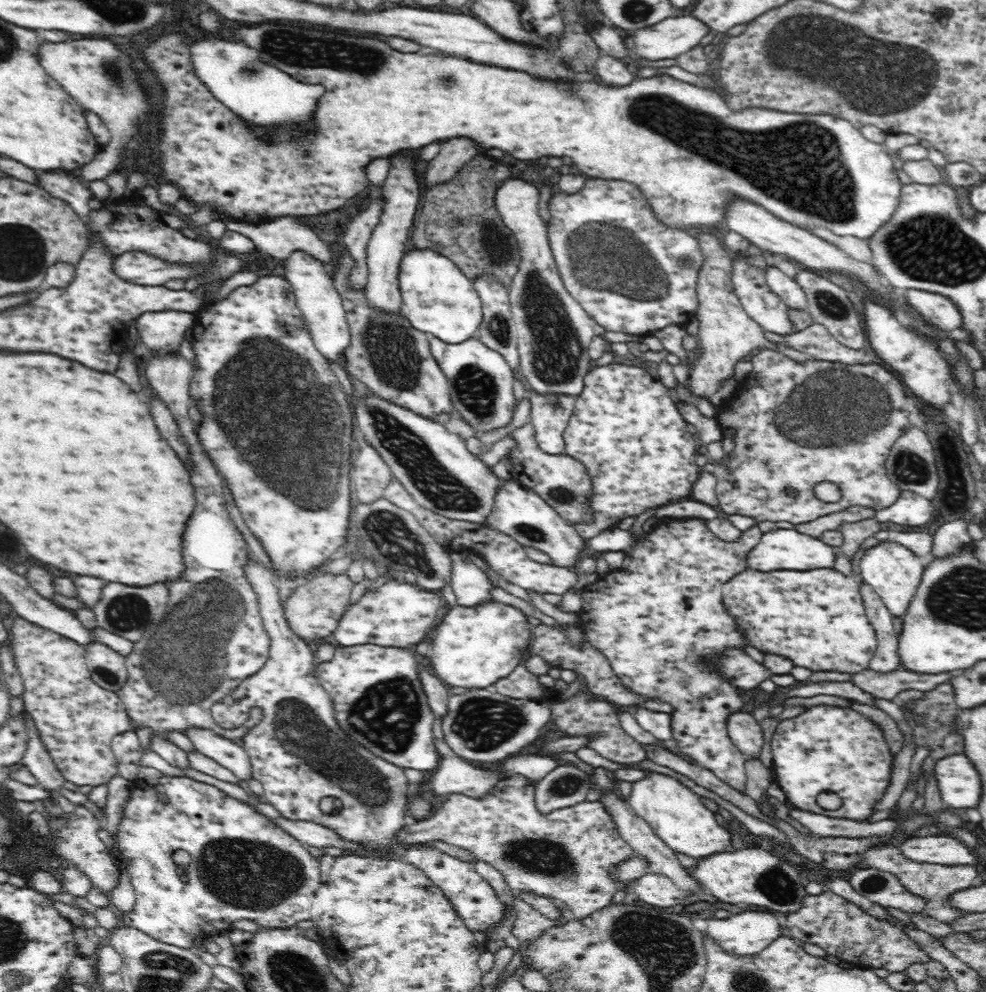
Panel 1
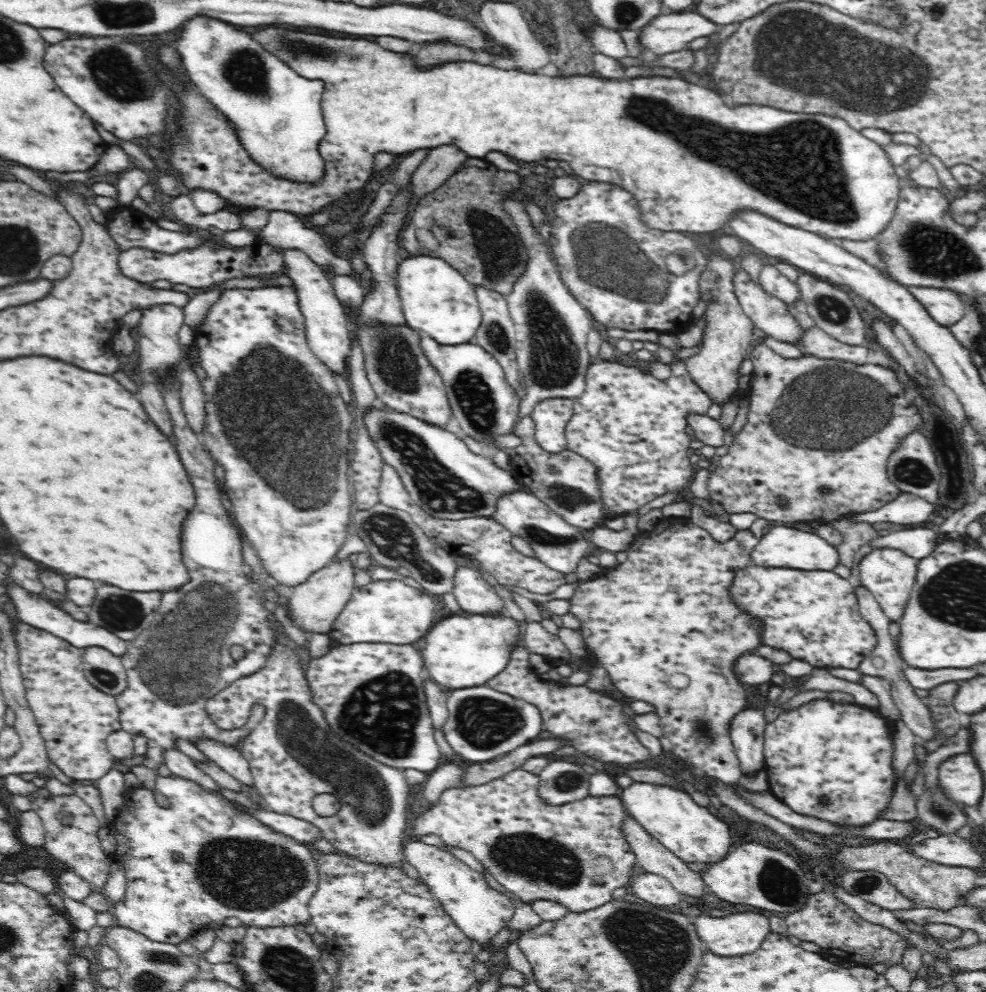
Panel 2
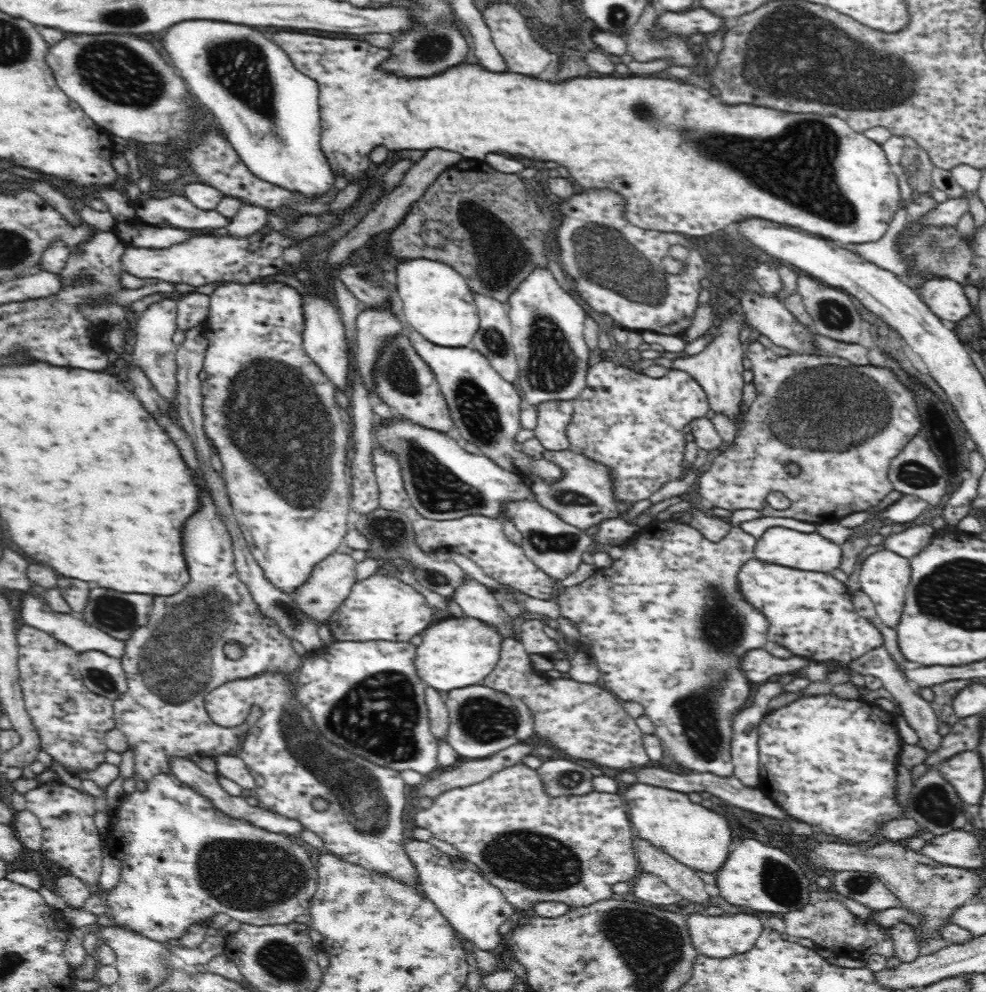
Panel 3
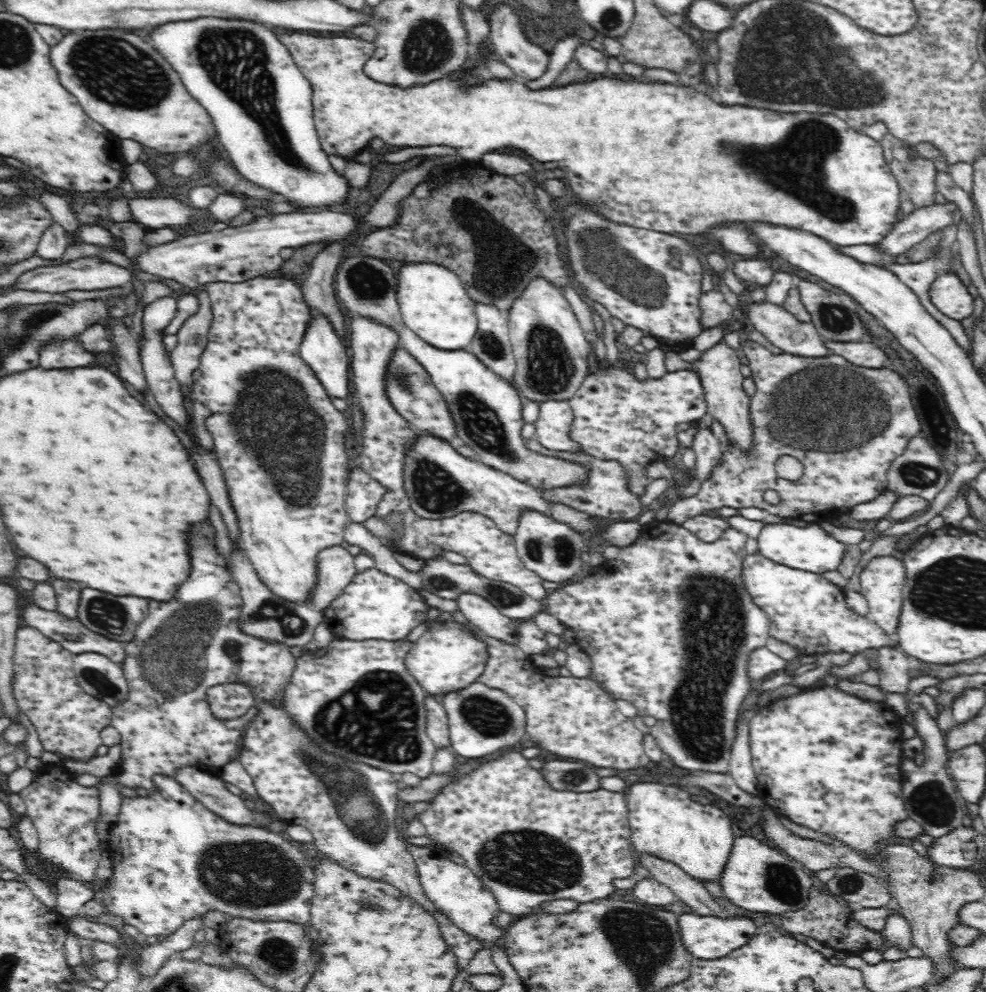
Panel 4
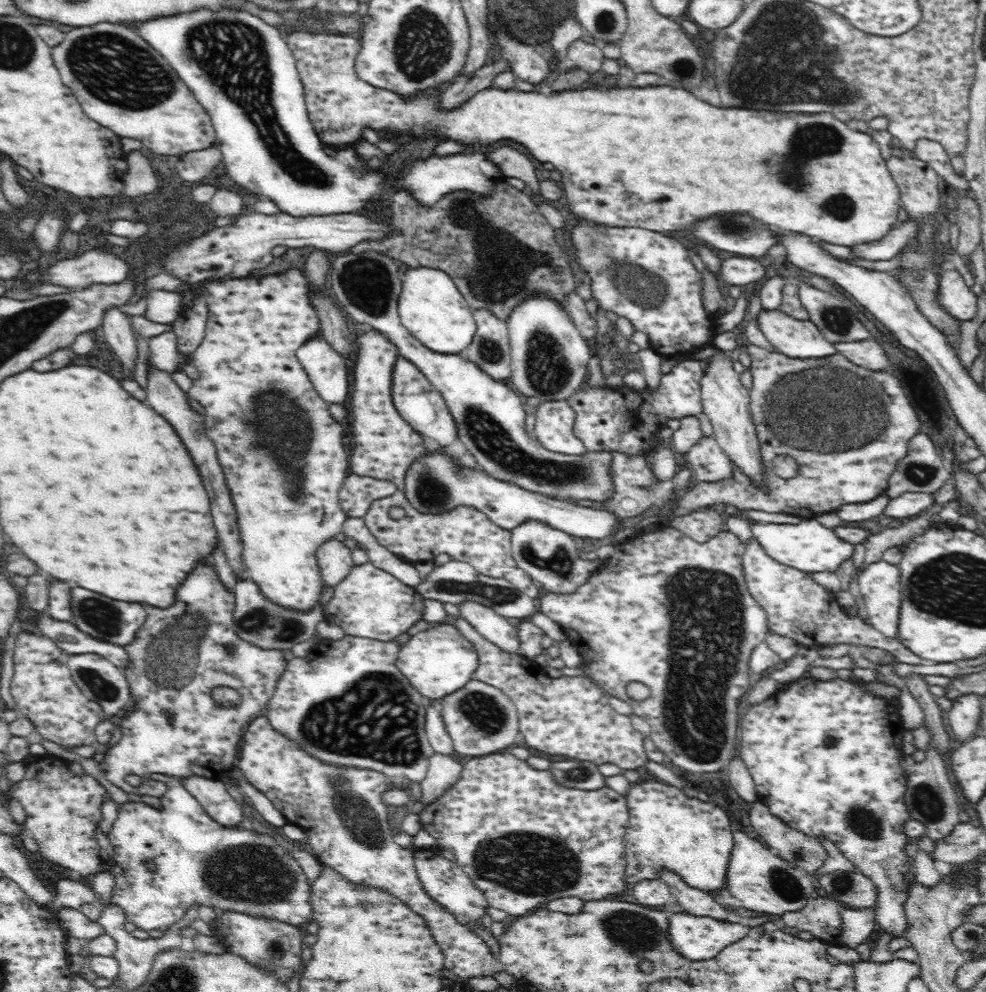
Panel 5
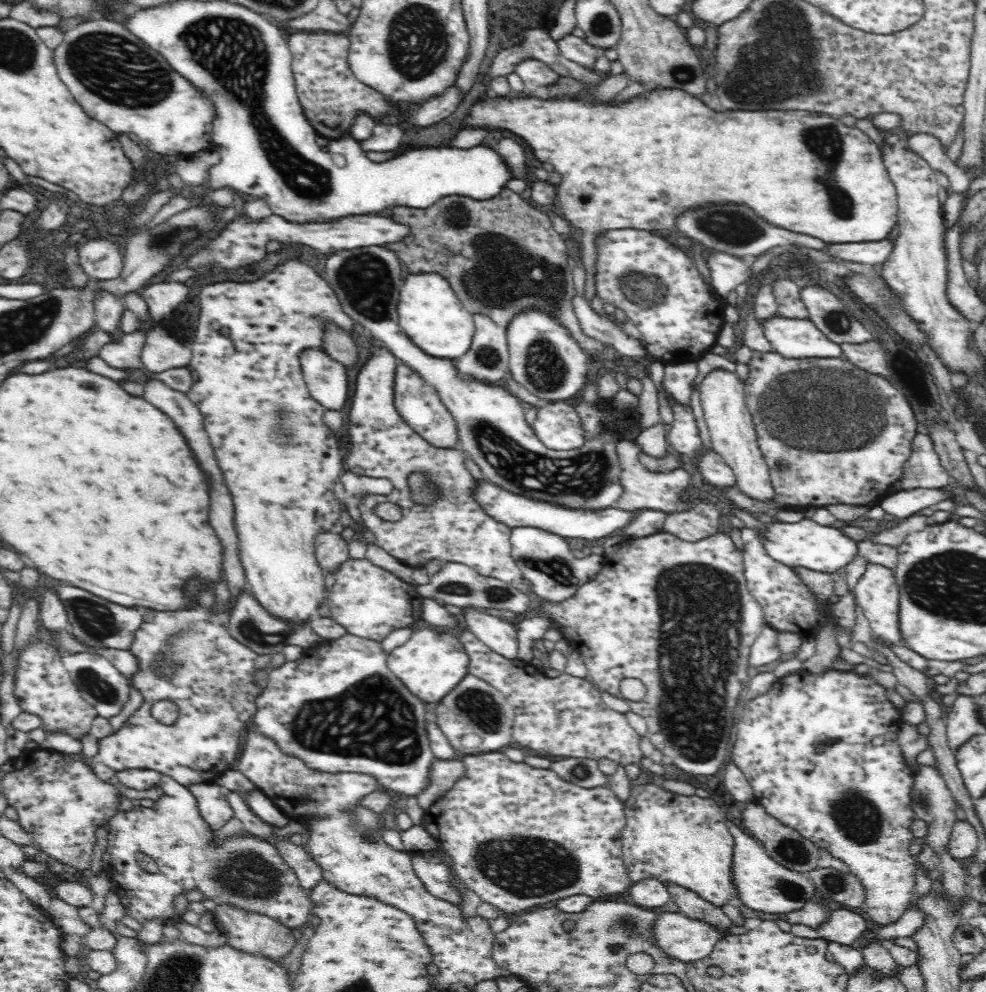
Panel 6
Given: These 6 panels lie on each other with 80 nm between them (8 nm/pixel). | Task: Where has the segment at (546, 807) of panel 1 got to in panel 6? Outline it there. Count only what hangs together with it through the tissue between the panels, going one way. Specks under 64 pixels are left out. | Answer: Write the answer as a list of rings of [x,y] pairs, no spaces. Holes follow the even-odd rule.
[[[566,757],[553,761],[550,765],[561,780],[582,788],[596,788],[607,785],[606,774],[600,771],[598,760],[589,758]]]

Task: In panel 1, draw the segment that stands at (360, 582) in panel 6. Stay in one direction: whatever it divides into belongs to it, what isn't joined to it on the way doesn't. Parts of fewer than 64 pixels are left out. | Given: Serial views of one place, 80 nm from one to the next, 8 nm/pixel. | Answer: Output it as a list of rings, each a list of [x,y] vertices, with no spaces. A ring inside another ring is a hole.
[[[398,577],[376,592],[366,591],[362,598],[347,607],[340,617],[340,622],[334,630],[331,640],[339,646],[349,647],[361,644],[377,644],[381,647],[406,648],[423,642],[422,638],[434,627],[436,614],[442,606],[442,600],[436,591],[421,588],[416,590],[410,583]]]

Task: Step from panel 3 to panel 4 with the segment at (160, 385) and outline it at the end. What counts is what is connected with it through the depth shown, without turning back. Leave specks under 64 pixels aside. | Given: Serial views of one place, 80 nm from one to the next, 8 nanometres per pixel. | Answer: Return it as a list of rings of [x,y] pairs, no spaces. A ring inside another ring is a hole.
[[[166,296],[146,305],[144,308],[144,317],[142,318],[142,333],[143,337],[138,337],[138,353],[140,353],[141,364],[143,365],[143,372],[145,374],[149,390],[154,396],[154,400],[160,404],[160,408],[172,418],[176,420],[180,426],[183,426],[184,432],[192,437],[191,432],[187,432],[188,413],[182,401],[182,391],[180,391],[180,383],[175,377],[174,365],[172,365],[172,356],[170,352],[165,349],[163,341],[166,336],[166,328],[170,326],[170,322],[175,318],[178,312],[178,302]]]

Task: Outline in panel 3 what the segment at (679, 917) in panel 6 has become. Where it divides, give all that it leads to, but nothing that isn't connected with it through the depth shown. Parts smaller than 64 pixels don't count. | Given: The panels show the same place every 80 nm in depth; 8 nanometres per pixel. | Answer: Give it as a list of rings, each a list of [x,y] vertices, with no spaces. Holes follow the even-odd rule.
[[[692,914],[687,918],[688,929],[693,946],[700,955],[713,959],[731,957],[748,952],[756,946],[757,940],[764,931],[764,919],[752,914],[734,914],[734,916],[707,916],[705,914]]]

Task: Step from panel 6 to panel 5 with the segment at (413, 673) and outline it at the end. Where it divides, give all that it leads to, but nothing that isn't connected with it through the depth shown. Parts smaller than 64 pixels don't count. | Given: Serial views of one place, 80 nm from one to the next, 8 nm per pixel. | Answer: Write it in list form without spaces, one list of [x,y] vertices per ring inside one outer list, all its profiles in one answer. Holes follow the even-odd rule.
[[[438,623],[425,631],[418,632],[409,637],[407,643],[400,649],[397,655],[400,672],[412,682],[412,686],[426,698],[442,698],[452,694],[473,678],[476,672],[478,656],[477,651],[470,645],[468,639],[451,624]]]

